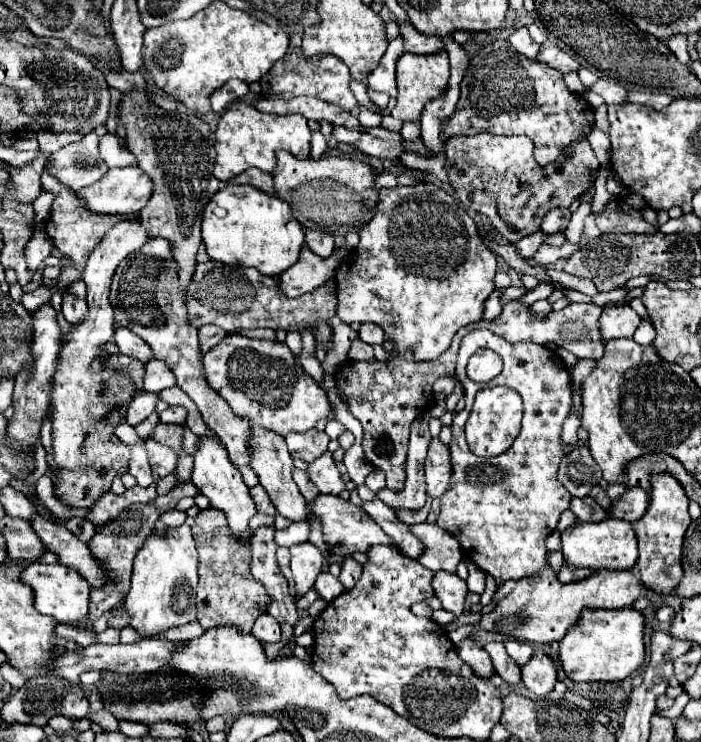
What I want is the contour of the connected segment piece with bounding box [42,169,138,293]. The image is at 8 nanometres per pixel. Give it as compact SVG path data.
M48 169L42 173L42 187L44 187L44 191L54 193L54 197L56 197L54 205L52 205L52 217L46 223L46 233L50 235L50 239L54 241L54 245L60 249L60 253L72 259L72 267L62 267L62 275L58 277L60 279L58 291L62 293L72 281L76 281L76 279L82 277L82 271L84 271L84 265L86 265L90 253L102 241L102 237L106 235L106 231L112 229L122 217L130 219L130 221L136 221L138 215L136 213L134 215L100 215L100 213L94 213L94 211L86 209L86 205L82 205L82 201L76 197L74 191L70 191L62 183L54 181L54 177L50 175Z

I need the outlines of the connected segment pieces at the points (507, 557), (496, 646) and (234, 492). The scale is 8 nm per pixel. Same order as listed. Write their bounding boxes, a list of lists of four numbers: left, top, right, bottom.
[[438,329,572,583],[484,643,522,685],[192,435,256,539]]

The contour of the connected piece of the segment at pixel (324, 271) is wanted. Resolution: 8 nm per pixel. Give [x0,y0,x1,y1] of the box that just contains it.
[280,245,338,297]

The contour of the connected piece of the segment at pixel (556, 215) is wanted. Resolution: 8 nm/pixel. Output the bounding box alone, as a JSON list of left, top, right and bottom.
[542,207,570,235]

